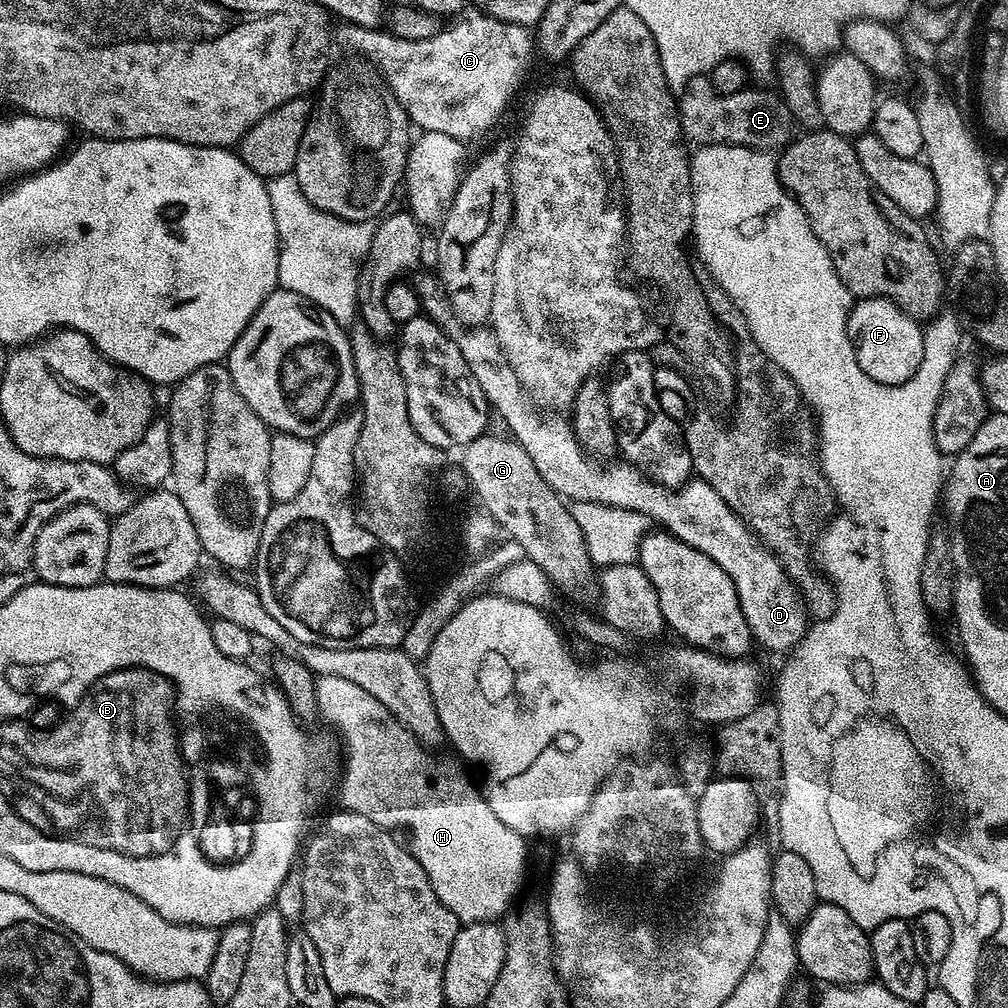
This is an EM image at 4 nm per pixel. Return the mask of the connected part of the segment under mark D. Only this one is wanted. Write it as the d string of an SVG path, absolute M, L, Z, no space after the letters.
M435 275L419 276L415 277L417 280L414 280L414 287L416 293L420 295L423 311L428 319L435 320L444 329L445 334L456 343L458 350L462 350L462 356L466 358L466 364L470 366L470 374L474 374L474 378L478 378L478 382L482 386L482 394L488 399L489 409L495 415L497 412L508 423L509 430L507 429L507 431L510 433L511 439L520 443L522 450L526 450L526 454L530 454L530 462L534 462L538 474L542 474L542 478L546 478L548 485L568 502L581 500L582 502L594 502L602 506L614 506L615 508L641 512L642 515L648 517L649 521L656 523L657 520L660 523L657 525L661 529L668 531L671 536L678 537L686 546L694 546L694 550L702 550L702 554L714 558L714 562L718 562L718 566L722 566L722 570L734 582L734 590L738 594L738 602L742 606L746 626L750 626L752 631L753 641L759 647L761 644L762 647L769 648L772 652L791 653L792 649L796 647L796 643L804 637L805 632L810 627L810 617L808 611L804 609L800 591L796 589L796 583L788 577L784 567L776 561L775 554L756 539L752 529L744 521L738 519L734 510L730 510L730 506L726 506L726 502L722 502L722 498L718 498L718 490L714 490L714 486L710 486L706 481L699 478L689 479L688 483L680 488L664 488L661 484L656 483L652 477L645 476L640 469L635 468L632 464L627 462L619 462L620 464L600 463L589 458L584 449L581 448L580 443L576 441L576 436L572 433L571 423L565 417L564 420L560 417L563 415L541 410L534 403L532 397L525 392L516 376L514 366L508 361L491 327L465 324L463 320L454 315L452 305L449 303L449 298L439 279Z

